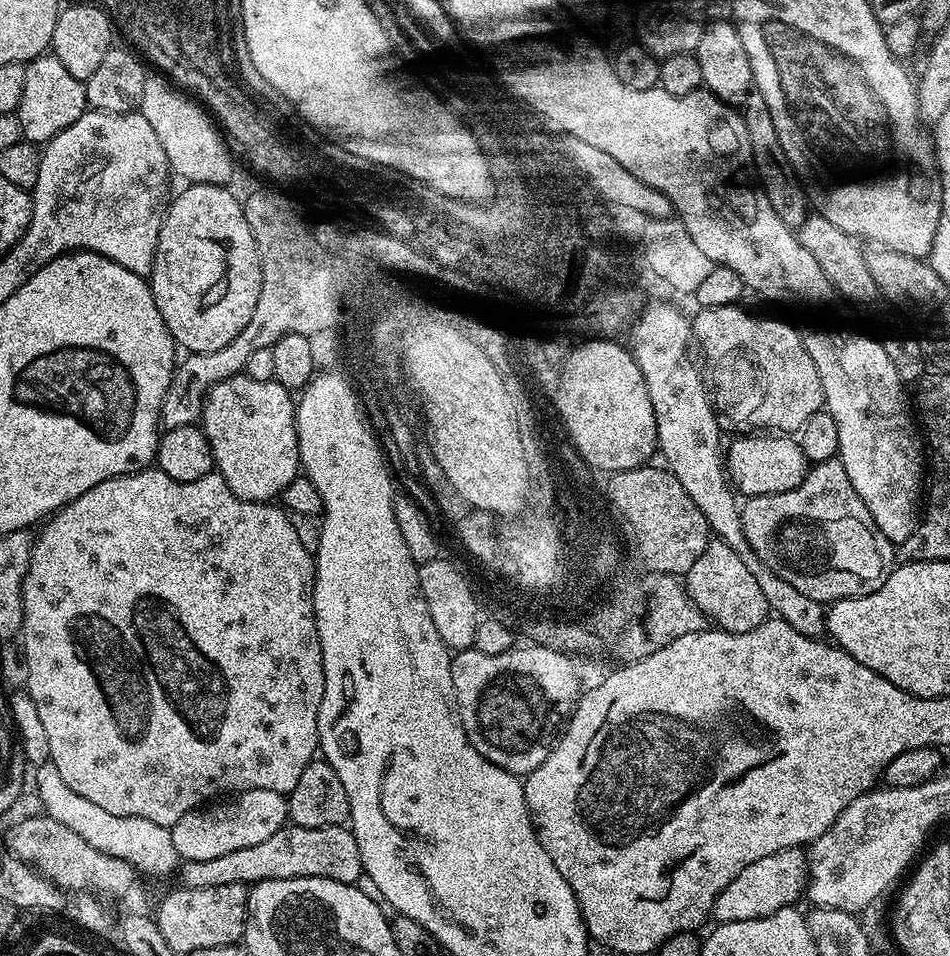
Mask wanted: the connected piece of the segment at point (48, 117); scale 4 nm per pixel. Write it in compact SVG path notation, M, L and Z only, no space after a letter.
M45 54L28 61L26 90L22 90L22 102L18 109L23 139L40 146L73 124L88 108L84 85L85 81L70 74L70 70L66 70L66 66L54 55Z

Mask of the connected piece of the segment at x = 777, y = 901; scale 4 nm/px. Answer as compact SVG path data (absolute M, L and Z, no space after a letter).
M799 847L775 852L766 858L758 858L712 904L712 916L721 924L735 920L753 920L759 916L773 916L778 910L795 905L806 888L806 856Z

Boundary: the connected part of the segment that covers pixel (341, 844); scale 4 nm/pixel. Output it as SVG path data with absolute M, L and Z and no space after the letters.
M287 823L274 830L266 842L258 846L246 846L219 858L187 861L179 869L183 887L213 888L227 884L255 886L262 880L293 880L294 878L326 878L334 882L355 885L358 877L365 873L362 854L351 827L338 826L298 826Z

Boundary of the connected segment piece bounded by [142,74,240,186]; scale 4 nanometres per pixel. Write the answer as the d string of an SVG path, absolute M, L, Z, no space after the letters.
M149 75L146 82L146 94L142 98L142 114L146 122L154 126L154 134L158 134L158 142L162 142L162 150L166 150L169 169L175 175L177 172L178 175L185 176L185 181L188 182L233 186L232 184L239 182L240 176L236 173L236 168L232 165L223 142L220 141L221 133L217 125L195 99L192 101L187 98L192 99L183 91L173 87L163 75Z

